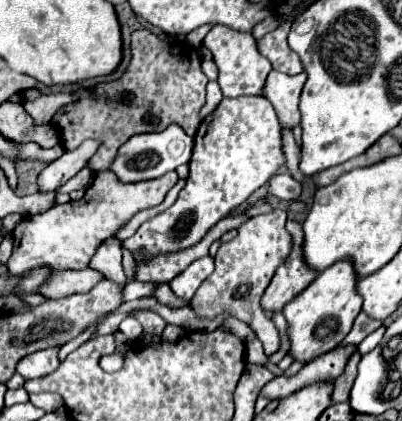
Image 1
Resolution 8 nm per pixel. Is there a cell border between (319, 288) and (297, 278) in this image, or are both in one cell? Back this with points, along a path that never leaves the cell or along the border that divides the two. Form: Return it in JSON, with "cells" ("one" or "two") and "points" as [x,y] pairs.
{"cells":"two","points":[[281,312],[284,305],[294,299],[298,293],[304,291],[320,275],[320,272]]}

